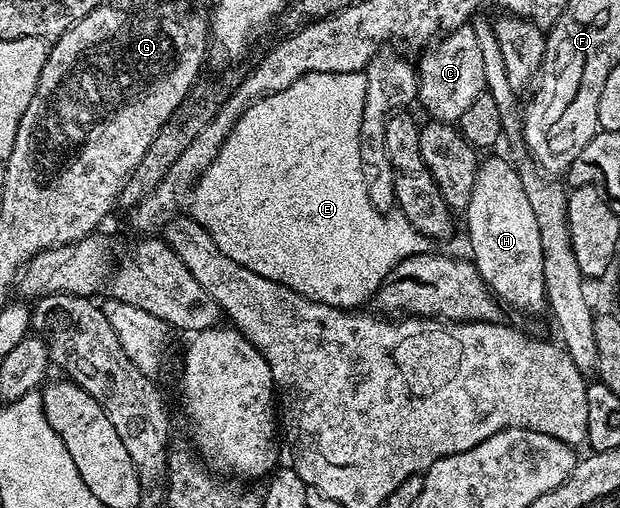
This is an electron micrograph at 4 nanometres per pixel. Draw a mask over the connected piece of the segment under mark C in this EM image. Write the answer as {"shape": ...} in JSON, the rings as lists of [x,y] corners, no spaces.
{"shape":[[[470,23],[445,34],[441,41],[435,42],[422,53],[425,54],[421,63],[418,63],[420,81],[417,100],[432,115],[430,117],[433,120],[453,124],[459,122],[476,97],[485,92],[484,62]]]}

